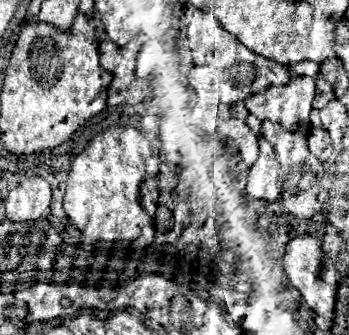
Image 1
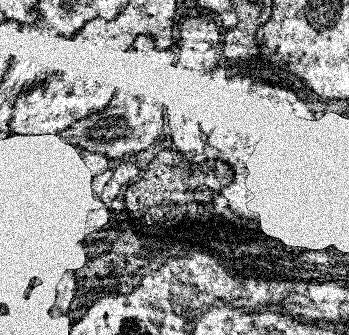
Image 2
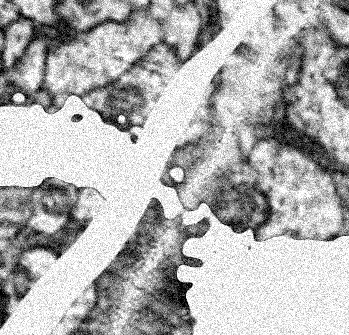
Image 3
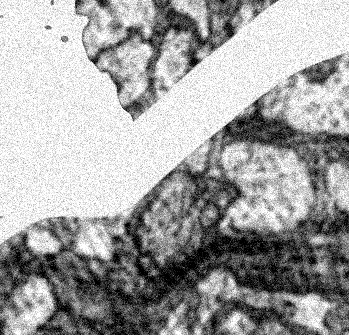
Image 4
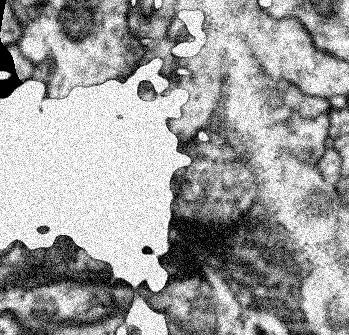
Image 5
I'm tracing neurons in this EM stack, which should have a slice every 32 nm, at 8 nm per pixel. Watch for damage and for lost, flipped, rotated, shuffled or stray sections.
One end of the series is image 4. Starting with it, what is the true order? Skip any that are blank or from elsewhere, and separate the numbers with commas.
4, 1, 3, 2, 5

